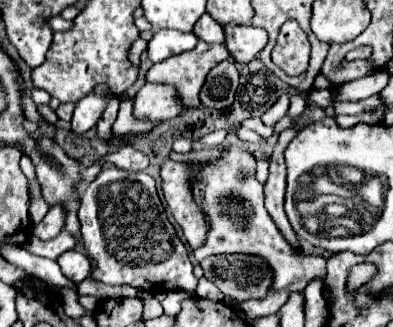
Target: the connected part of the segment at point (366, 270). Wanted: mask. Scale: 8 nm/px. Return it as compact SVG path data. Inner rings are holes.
M360 263L356 265L352 271L350 271L350 279L348 279L348 289L354 291L358 289L360 285L368 283L372 279L372 275L376 273L376 267L370 265L370 263Z

